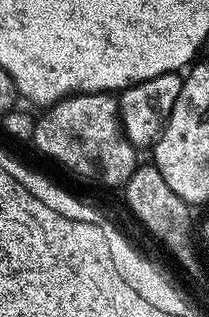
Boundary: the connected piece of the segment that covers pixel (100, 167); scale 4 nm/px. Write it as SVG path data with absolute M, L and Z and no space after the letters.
M85 92L65 96L63 100L57 100L47 109L48 112L41 120L35 121L31 143L44 156L57 160L64 168L69 168L76 176L84 180L93 180L96 184L105 184L108 188L119 189L128 183L134 170L138 167L137 149L124 134L124 127L120 125L120 105L115 95L106 92Z

